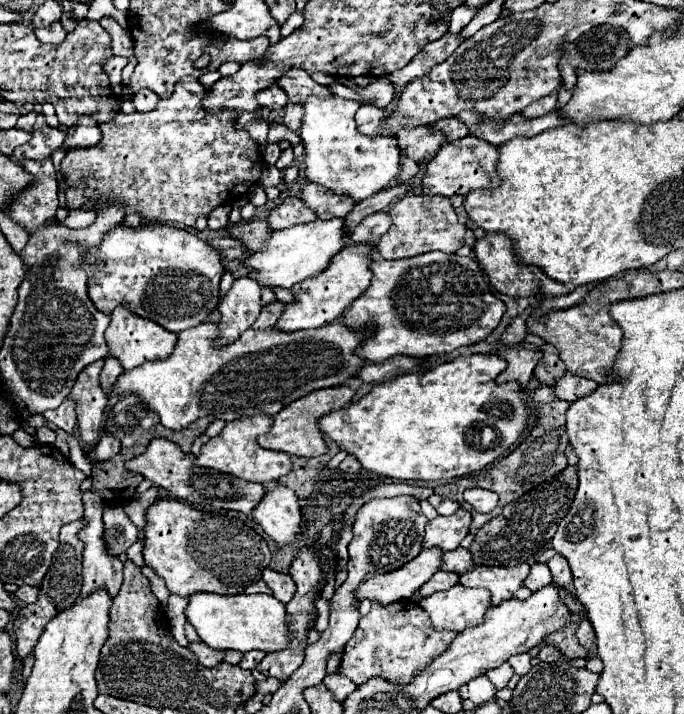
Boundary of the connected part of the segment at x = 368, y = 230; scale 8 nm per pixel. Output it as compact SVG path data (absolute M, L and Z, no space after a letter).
M376 212L372 216L366 216L352 232L350 240L354 242L372 242L372 244L378 244L378 240L382 238L382 234L388 232L390 228L390 214L388 212Z

